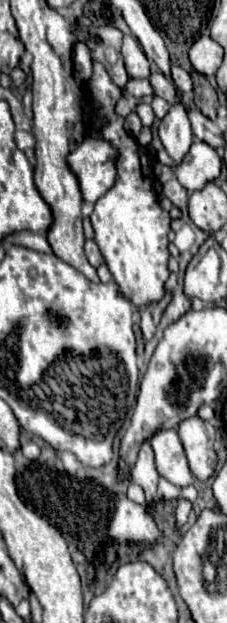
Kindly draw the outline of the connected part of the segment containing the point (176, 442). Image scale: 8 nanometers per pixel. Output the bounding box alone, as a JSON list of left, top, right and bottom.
[151,430,193,486]

